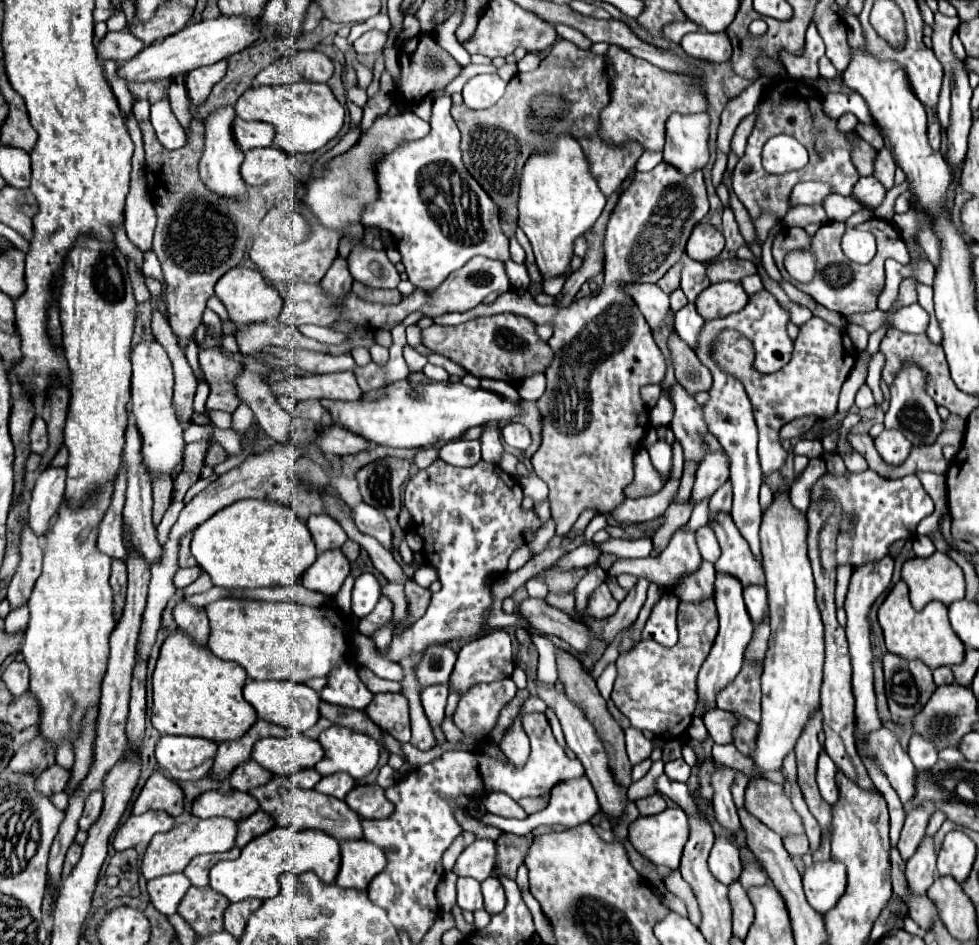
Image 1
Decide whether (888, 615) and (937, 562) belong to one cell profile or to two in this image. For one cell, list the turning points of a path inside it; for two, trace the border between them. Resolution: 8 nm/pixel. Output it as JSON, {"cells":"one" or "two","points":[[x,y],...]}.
{"cells":"two","points":[[901,580],[909,587],[911,606],[915,610],[921,611],[929,602],[934,601],[942,602],[948,607]]}

